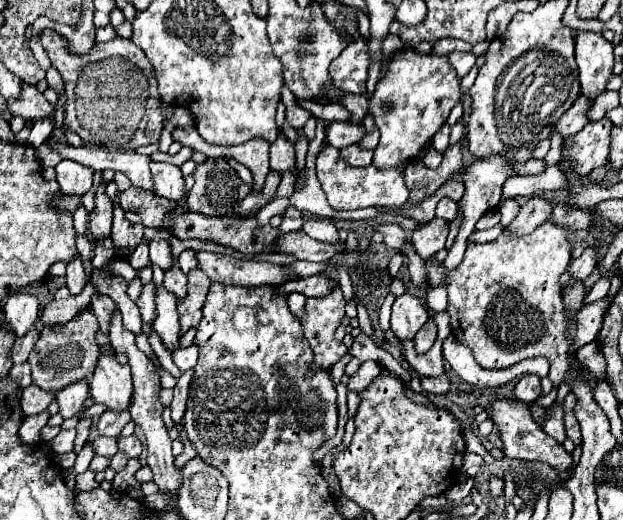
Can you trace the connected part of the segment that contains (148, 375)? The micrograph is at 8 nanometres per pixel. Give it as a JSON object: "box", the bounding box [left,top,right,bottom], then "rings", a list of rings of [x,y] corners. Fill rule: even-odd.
{"box":[109,312,181,492],"rings":[[[115,312],[113,320],[111,320],[111,328],[109,328],[109,338],[111,344],[117,352],[123,352],[129,356],[129,366],[131,366],[131,374],[133,374],[133,384],[135,384],[135,394],[133,394],[133,408],[129,408],[129,414],[133,418],[133,422],[137,426],[141,426],[141,430],[145,432],[145,444],[147,444],[147,466],[153,470],[153,482],[159,486],[160,492],[177,492],[177,484],[181,484],[181,476],[177,474],[179,470],[173,466],[173,454],[171,454],[171,438],[167,434],[167,428],[163,424],[161,412],[163,412],[163,404],[159,402],[159,392],[161,392],[161,384],[159,384],[159,374],[155,370],[155,366],[151,364],[151,360],[135,346],[135,334],[123,328],[121,322],[121,314]]]}

